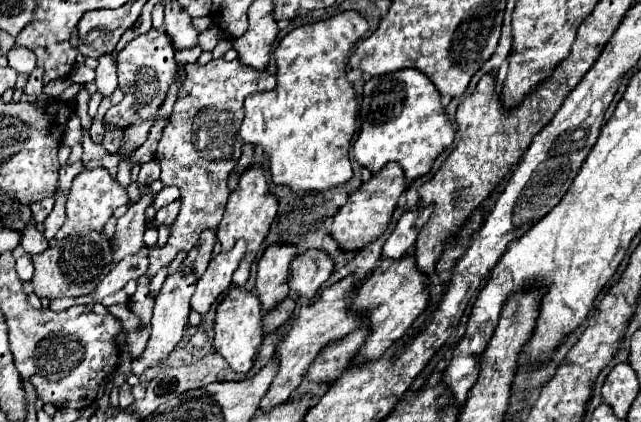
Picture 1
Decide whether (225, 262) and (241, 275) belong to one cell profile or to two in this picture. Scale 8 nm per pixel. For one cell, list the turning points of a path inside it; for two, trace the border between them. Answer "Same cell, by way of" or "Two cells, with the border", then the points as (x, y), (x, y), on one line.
Two cells, with the border (222, 252), (227, 253), (231, 251), (232, 247), (239, 240), (245, 241), (245, 253), (239, 267), (234, 271), (232, 287)

